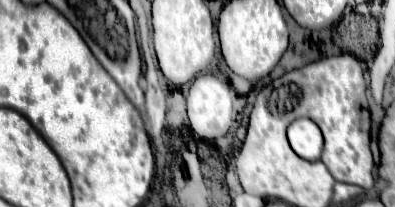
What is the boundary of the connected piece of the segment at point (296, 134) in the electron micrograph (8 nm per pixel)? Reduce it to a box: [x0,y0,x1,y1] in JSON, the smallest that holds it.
[287,118,323,160]

